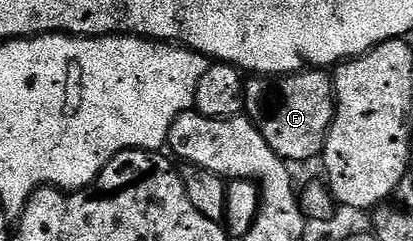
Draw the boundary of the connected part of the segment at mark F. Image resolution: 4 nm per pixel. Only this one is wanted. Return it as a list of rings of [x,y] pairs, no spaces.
[[[304,70],[278,78],[251,78],[243,90],[245,115],[261,130],[273,154],[283,160],[311,160],[322,157],[325,138],[335,117],[333,80],[326,71]]]

